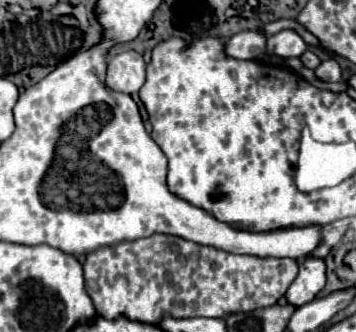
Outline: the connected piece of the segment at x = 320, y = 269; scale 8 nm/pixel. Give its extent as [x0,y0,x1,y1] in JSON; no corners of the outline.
[285,257,325,307]

